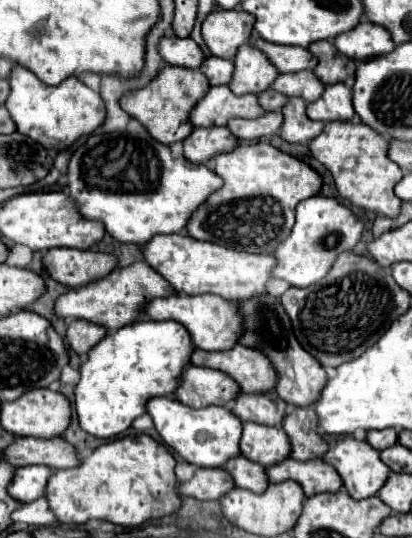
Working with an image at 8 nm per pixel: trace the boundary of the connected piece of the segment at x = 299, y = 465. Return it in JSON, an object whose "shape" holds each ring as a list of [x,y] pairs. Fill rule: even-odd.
{"shape":[[[286,458],[274,466],[266,468],[268,482],[284,482],[284,480],[294,480],[304,488],[306,496],[314,496],[318,492],[338,492],[342,488],[342,480],[338,472],[322,462],[320,458],[314,460],[292,460]]]}

